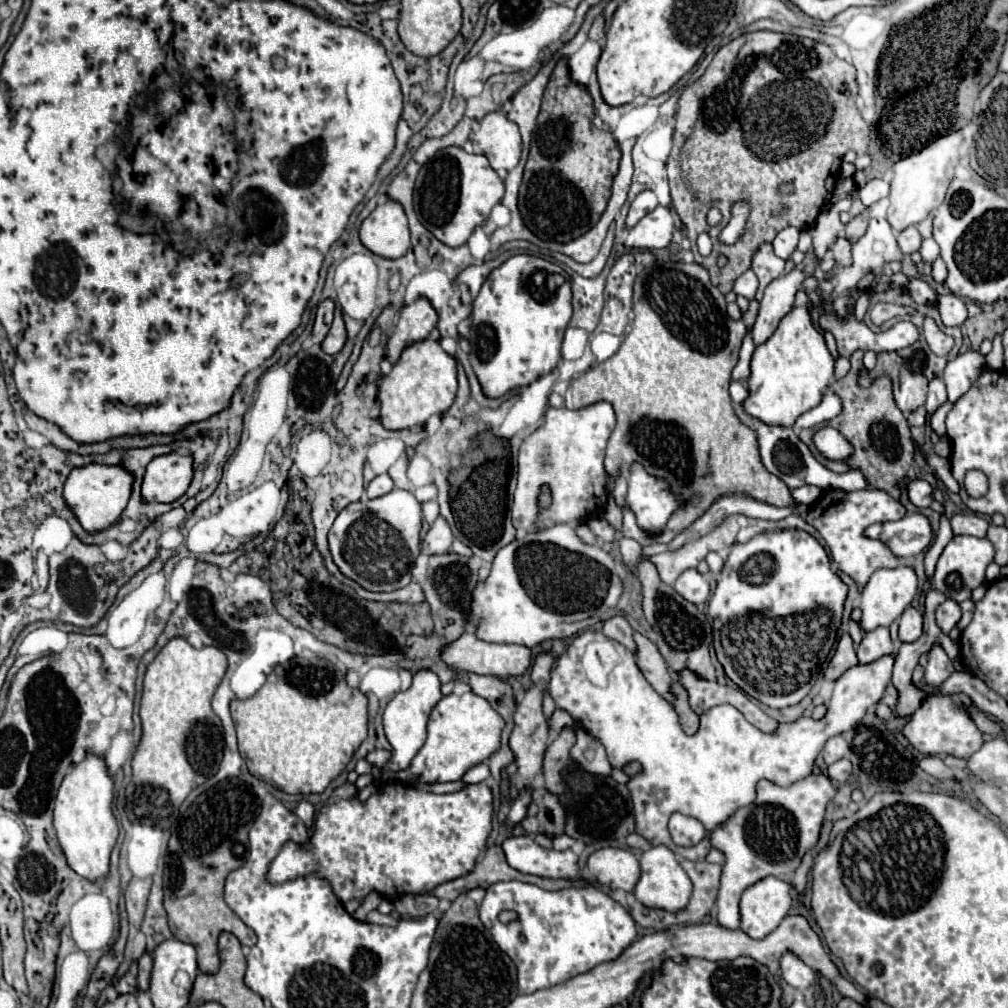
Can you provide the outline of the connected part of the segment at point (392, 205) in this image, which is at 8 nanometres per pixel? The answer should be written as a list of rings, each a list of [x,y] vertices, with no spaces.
[[[394,200],[376,206],[376,210],[360,226],[360,240],[380,258],[394,260],[404,256],[410,248],[410,232],[402,206]]]

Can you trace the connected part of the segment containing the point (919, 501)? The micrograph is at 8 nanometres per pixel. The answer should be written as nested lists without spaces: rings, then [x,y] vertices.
[[[914,478],[908,482],[906,486],[906,492],[908,492],[908,500],[916,506],[916,508],[926,508],[932,504],[932,486],[922,480],[922,478]]]

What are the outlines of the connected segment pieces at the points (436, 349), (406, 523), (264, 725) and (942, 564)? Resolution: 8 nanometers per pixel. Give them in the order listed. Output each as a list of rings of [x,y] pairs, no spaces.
[[[422,340],[402,350],[392,372],[378,384],[380,422],[386,430],[404,430],[422,426],[432,414],[446,412],[456,398],[456,360],[446,354],[438,342]]]
[[[394,488],[380,498],[346,506],[328,532],[328,546],[334,564],[346,578],[370,592],[394,592],[410,580],[406,576],[420,554],[420,528],[420,502],[410,492]]]
[[[308,660],[308,664],[302,664],[302,682],[294,682],[294,678],[286,678],[284,674],[276,676],[274,672],[252,698],[232,700],[230,712],[238,732],[238,750],[248,772],[286,794],[322,794],[346,770],[346,764],[366,740],[368,732],[368,698],[358,688],[350,688],[346,676],[324,660]]]
[[[954,536],[938,558],[932,586],[950,600],[956,600],[956,602],[968,600],[974,588],[986,584],[986,566],[992,560],[994,560],[994,548],[990,540],[974,538],[974,536]]]

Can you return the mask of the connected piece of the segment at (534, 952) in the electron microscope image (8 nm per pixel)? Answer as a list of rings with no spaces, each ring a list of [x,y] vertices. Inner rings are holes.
[[[496,882],[486,890],[480,918],[500,950],[514,960],[520,994],[552,988],[598,964],[616,960],[638,936],[628,910],[592,886],[548,892],[524,882]],[[502,910],[514,910],[518,920],[502,924],[498,920]],[[520,936],[524,936],[524,942],[518,942]]]

